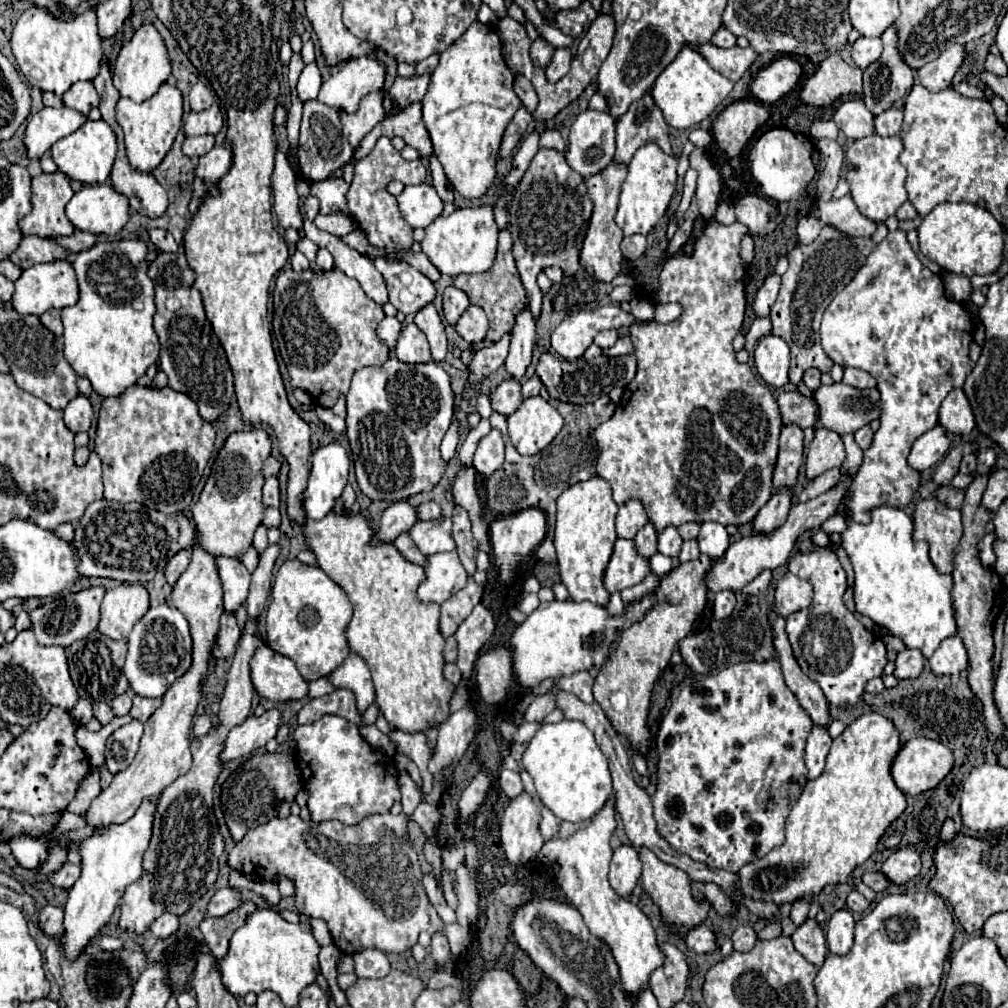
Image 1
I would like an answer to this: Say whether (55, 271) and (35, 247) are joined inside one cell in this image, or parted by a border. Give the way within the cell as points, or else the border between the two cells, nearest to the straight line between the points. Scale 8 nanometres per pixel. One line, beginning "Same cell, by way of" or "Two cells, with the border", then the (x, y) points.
Two cells, with the border (23, 269), (31, 268), (36, 264), (50, 263), (56, 260), (71, 261)

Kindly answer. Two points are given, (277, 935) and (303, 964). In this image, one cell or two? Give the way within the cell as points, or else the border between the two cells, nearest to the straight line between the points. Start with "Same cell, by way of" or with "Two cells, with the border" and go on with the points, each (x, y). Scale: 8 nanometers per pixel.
Same cell, by way of (288, 953)

